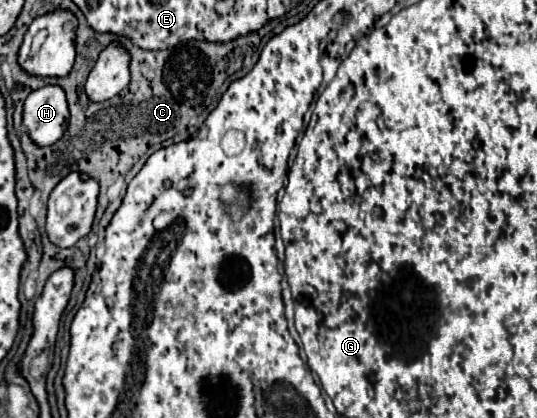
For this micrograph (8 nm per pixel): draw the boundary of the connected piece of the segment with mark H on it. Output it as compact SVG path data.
M44 85L28 95L22 123L26 125L30 139L44 147L56 143L64 135L68 117L70 109L64 89L60 85Z

